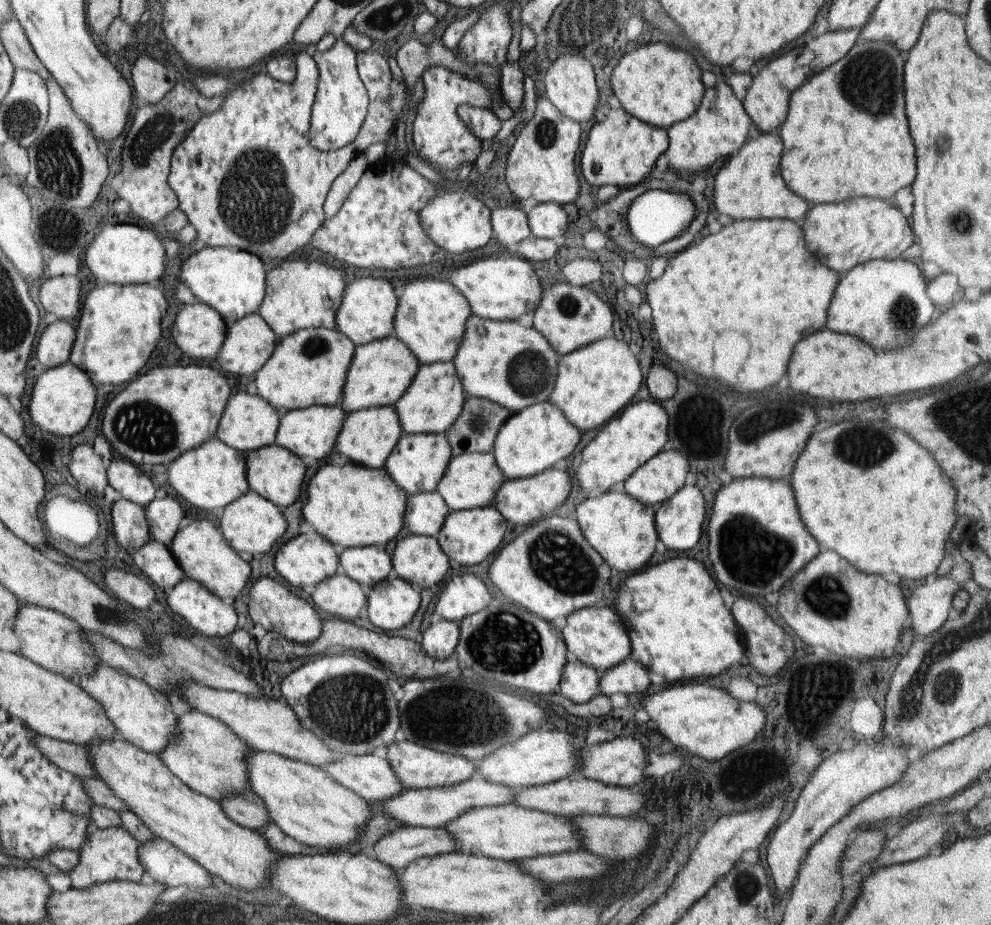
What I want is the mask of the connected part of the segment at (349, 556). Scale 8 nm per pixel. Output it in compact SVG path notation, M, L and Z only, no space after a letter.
M374 545L346 548L339 558L344 574L358 582L367 596L393 569L391 555Z

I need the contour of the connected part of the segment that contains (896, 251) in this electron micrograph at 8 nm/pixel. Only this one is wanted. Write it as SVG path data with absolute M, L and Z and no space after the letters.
M858 196L844 202L812 204L800 227L804 232L807 249L818 262L842 275L876 258L901 258L902 252L916 241L904 213L888 200L872 196Z

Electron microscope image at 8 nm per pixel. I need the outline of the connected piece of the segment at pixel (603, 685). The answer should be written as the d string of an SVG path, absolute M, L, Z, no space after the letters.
M631 657L620 664L606 669L599 680L599 690L602 694L636 694L646 690L650 684L648 670L634 662Z

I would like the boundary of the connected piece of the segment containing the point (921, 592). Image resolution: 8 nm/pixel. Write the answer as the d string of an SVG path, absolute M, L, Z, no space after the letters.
M948 573L928 576L926 583L915 588L906 601L908 626L919 637L936 632L953 614L953 596L963 587Z

